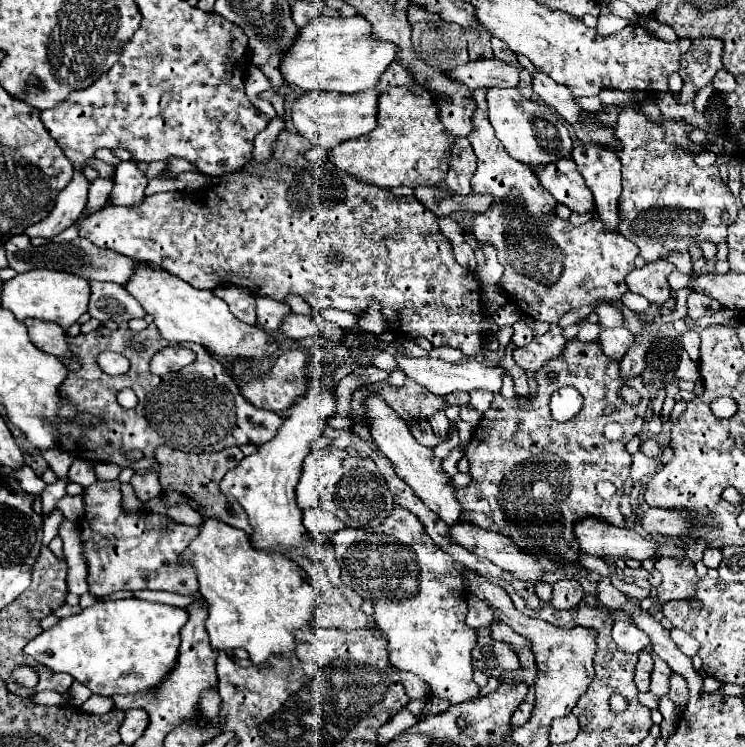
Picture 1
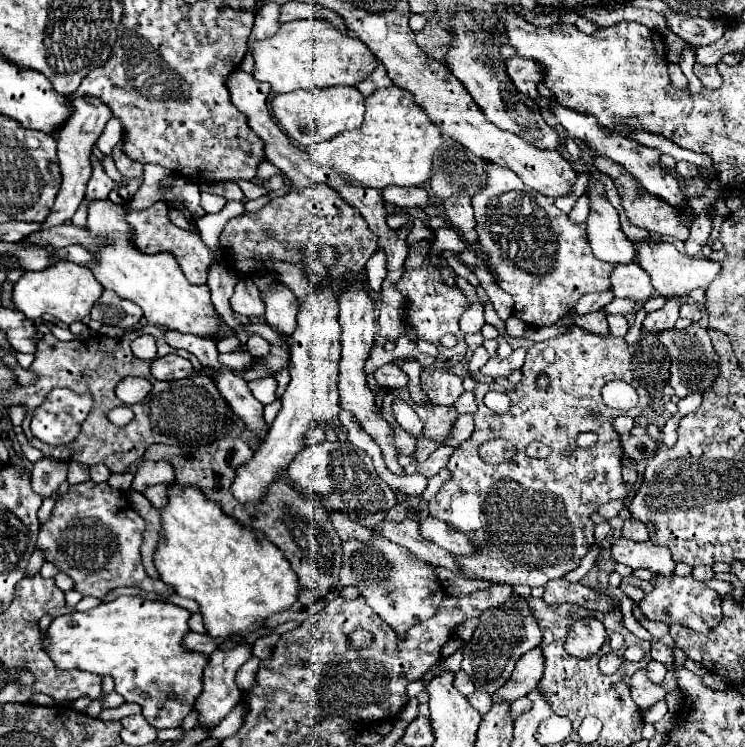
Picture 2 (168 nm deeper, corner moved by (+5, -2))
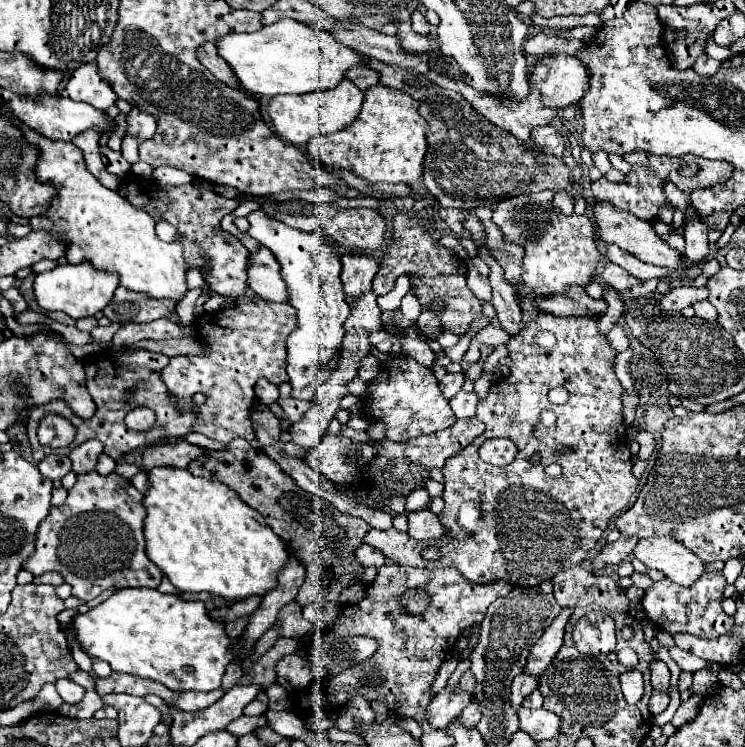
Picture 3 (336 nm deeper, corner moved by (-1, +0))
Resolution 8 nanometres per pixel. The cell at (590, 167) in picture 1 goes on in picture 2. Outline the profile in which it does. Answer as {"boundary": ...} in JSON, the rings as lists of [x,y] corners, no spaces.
{"boundary":[[[588,173],[588,199],[590,199],[590,215],[588,215],[588,241],[594,255],[608,263],[632,263],[634,247],[628,241],[626,233],[620,227],[618,211],[610,205],[604,183]]]}

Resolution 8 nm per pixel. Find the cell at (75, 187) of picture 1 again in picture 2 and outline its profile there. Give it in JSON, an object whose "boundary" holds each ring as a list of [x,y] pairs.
{"boundary":[[[74,99],[72,103],[72,117],[66,121],[66,125],[58,131],[58,159],[60,159],[60,171],[62,171],[62,187],[56,195],[56,201],[50,209],[50,215],[42,223],[42,229],[62,225],[72,219],[76,213],[80,201],[86,195],[86,184],[92,173],[92,163],[90,163],[90,151],[104,131],[106,123],[110,121],[110,109],[104,107],[104,103],[98,103],[98,99]]]}

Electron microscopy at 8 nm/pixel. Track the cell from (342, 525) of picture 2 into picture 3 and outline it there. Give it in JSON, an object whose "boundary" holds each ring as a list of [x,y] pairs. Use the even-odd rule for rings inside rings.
{"boundary":[[[542,313],[534,321],[526,323],[516,337],[510,337],[506,345],[508,357],[512,359],[510,375],[494,383],[488,391],[486,403],[478,403],[476,409],[476,417],[486,425],[486,431],[468,445],[464,453],[448,459],[442,469],[442,499],[446,505],[440,515],[440,523],[444,525],[446,535],[422,543],[394,527],[388,531],[368,531],[364,543],[380,549],[386,559],[424,569],[456,565],[456,569],[460,569],[460,573],[472,583],[492,583],[494,579],[502,579],[514,587],[534,587],[552,579],[560,569],[568,569],[568,565],[584,563],[602,539],[608,521],[630,505],[638,479],[632,475],[632,457],[622,419],[622,387],[612,371],[612,347],[606,337],[598,335],[598,323],[588,317],[552,317]],[[558,385],[570,393],[564,405],[548,401],[548,391]],[[492,437],[506,437],[518,447],[510,465],[494,467],[486,465],[478,457],[480,445]],[[556,449],[570,449],[570,453],[554,455]],[[532,453],[542,455],[542,461],[536,467],[528,463]],[[550,463],[558,463],[562,467],[562,477],[556,481],[552,481],[552,477],[544,471]],[[430,545],[436,545],[442,551],[438,561],[424,561],[420,557],[420,551]]]}

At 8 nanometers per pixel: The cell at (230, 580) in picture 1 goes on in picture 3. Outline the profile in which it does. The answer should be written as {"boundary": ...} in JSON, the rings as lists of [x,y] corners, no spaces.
{"boundary":[[[156,467],[148,471],[148,491],[142,505],[146,507],[146,555],[180,591],[206,591],[216,599],[218,605],[222,605],[222,601],[244,601],[250,595],[264,595],[274,589],[276,577],[282,565],[288,561],[288,549],[284,541],[272,533],[264,517],[250,505],[244,505],[244,501],[230,487],[222,485],[220,481],[194,477],[188,469]]]}

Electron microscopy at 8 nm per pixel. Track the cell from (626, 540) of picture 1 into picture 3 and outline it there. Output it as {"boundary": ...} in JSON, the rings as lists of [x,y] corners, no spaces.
{"boundary":[[[668,535],[640,539],[634,557],[638,557],[648,569],[658,569],[670,581],[684,587],[690,587],[706,571],[706,563],[700,561],[696,553]]]}

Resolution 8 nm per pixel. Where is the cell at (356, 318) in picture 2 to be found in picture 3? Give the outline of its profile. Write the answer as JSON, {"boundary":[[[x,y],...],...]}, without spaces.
{"boundary":[[[344,255],[342,257],[342,285],[348,301],[360,297],[360,293],[372,289],[372,279],[378,271],[378,263],[372,255]]]}

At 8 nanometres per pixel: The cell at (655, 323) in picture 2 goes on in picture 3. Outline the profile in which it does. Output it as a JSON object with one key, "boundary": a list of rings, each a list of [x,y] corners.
{"boundary":[[[682,285],[682,287],[670,289],[670,293],[662,297],[660,307],[662,311],[682,311],[684,307],[690,307],[702,299],[708,299],[708,287],[698,289],[692,285]]]}

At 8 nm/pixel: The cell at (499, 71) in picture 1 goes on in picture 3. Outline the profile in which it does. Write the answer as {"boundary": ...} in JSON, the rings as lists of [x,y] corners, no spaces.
{"boundary":[[[556,55],[556,61],[544,61],[544,65],[534,65],[530,83],[540,89],[542,103],[550,109],[562,109],[566,105],[578,103],[580,97],[590,89],[588,69],[578,57]]]}

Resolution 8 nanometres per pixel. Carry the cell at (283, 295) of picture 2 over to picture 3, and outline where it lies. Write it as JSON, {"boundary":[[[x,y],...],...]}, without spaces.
{"boundary":[[[260,247],[248,257],[248,287],[266,301],[284,303],[288,301],[288,293],[284,289],[284,281],[280,277],[280,267],[276,257],[268,253],[268,249]]]}

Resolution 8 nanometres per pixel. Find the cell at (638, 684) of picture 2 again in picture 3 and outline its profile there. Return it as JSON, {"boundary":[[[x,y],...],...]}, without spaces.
{"boundary":[[[652,693],[652,697],[650,697],[650,713],[652,715],[658,715],[658,713],[662,713],[666,707],[668,707],[668,703],[670,703],[670,695],[668,693]]]}

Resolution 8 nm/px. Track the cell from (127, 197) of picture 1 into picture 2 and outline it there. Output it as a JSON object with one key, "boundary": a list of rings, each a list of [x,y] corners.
{"boundary":[[[118,143],[114,147],[114,163],[116,163],[116,169],[124,175],[124,177],[138,177],[142,179],[142,165],[140,163],[134,163],[132,159],[128,159],[122,151],[122,143]]]}

